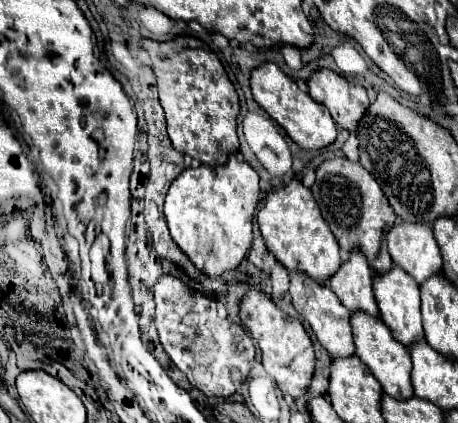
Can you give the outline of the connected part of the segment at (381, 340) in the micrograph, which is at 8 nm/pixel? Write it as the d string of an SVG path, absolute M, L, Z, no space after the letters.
M353 312L351 314L351 326L353 326L353 338L355 338L355 354L369 366L369 370L373 372L373 376L381 382L383 392L387 392L393 398L409 398L413 394L411 388L411 358L409 358L409 350L395 340L393 332L389 330L389 326L379 318L379 316L371 316L365 312Z

